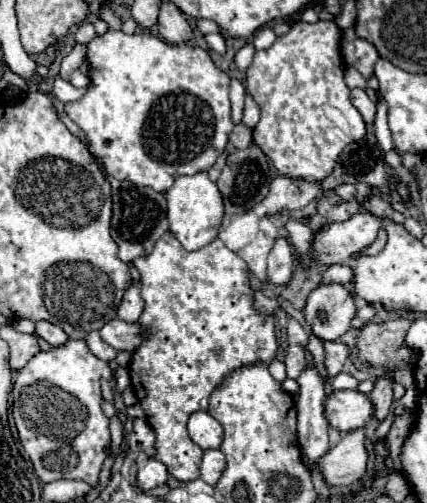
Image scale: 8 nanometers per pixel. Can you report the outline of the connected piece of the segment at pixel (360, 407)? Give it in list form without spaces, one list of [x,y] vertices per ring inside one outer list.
[[[341,390],[325,400],[325,416],[333,428],[347,432],[369,424],[375,416],[375,406],[359,390]]]

